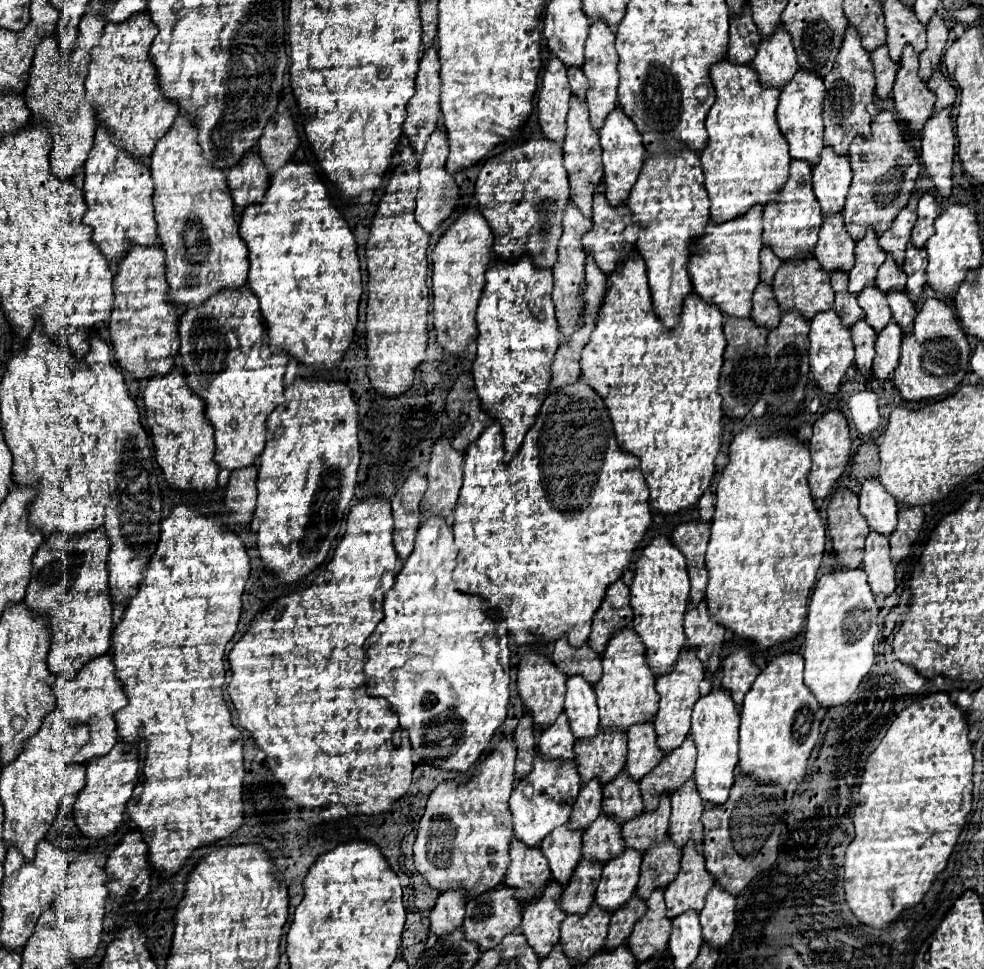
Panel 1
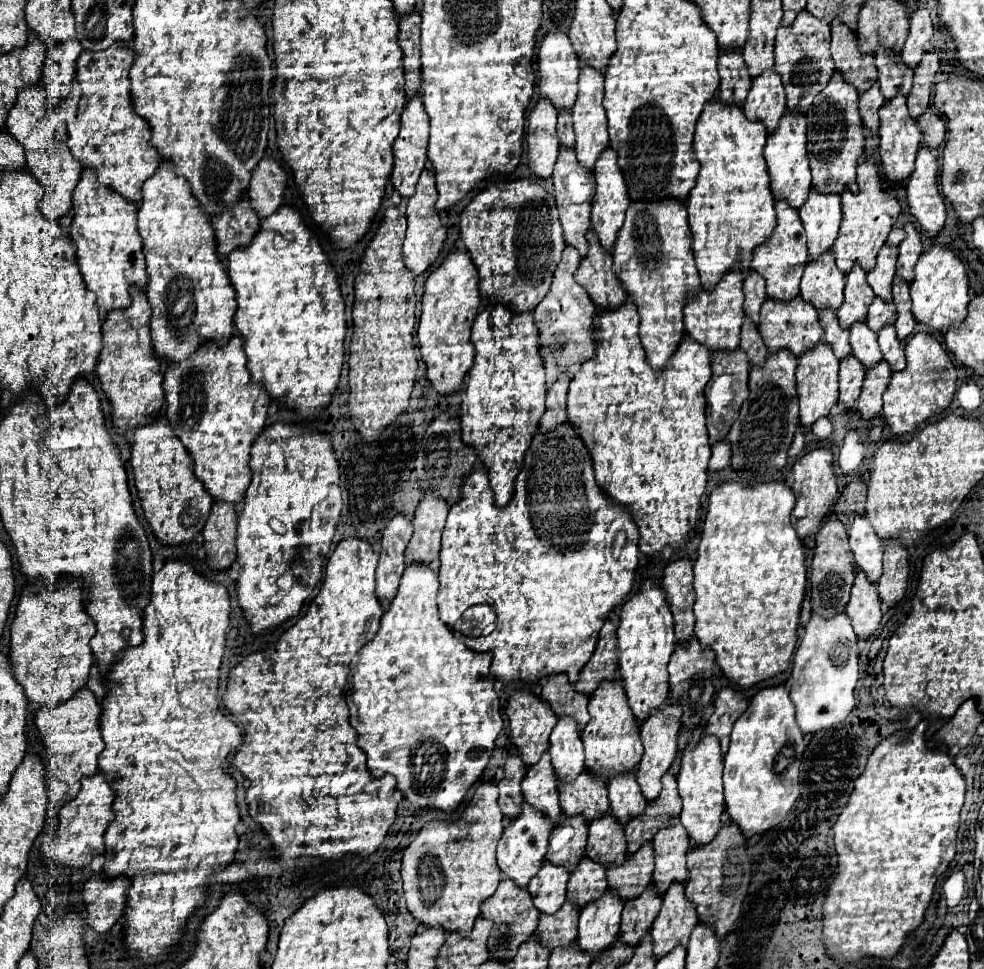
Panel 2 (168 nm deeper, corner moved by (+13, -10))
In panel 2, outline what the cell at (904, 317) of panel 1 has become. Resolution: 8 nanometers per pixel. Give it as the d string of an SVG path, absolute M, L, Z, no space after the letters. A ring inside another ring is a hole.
M887 324L879 330L879 348L883 352L883 358L889 362L891 370L903 370L905 368L903 342L899 342L895 328L891 324Z

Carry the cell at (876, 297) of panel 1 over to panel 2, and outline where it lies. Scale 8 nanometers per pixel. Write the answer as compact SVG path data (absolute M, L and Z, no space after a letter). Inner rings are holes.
M855 322L851 324L851 348L855 358L865 366L873 366L883 358L879 346L877 346L877 334L865 324L865 322Z

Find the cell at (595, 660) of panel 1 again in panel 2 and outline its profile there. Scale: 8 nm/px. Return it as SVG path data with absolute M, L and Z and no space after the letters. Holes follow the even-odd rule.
M565 674L547 676L541 698L551 704L557 716L561 714L573 716L579 722L579 730L583 730L583 726L589 722L589 714L587 714L589 696L583 692L577 692Z

